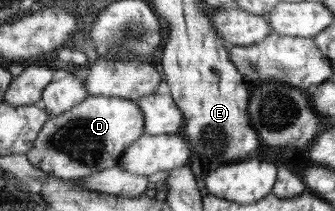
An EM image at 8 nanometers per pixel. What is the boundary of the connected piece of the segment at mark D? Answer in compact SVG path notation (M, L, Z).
M87 96L82 103L68 112L53 116L44 123L30 151L26 152L32 166L40 168L60 179L79 179L117 165L124 151L143 134L144 114L134 100L108 98L108 96Z

